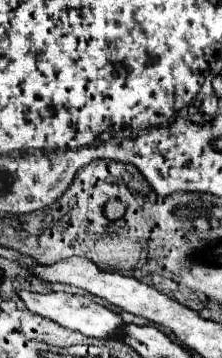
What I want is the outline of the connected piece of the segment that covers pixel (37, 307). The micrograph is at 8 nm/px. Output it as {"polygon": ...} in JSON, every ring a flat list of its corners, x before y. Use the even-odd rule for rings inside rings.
{"polygon":[[16,291,16,293,32,313,38,313,38,315,58,323,60,327,78,331,86,337,98,337,98,339,112,339,114,337,114,339,118,339,116,333,124,325,122,317,116,311,110,311,108,307,104,307,84,295,72,295,72,293,46,293,44,295,44,293,32,293,32,291]]}

